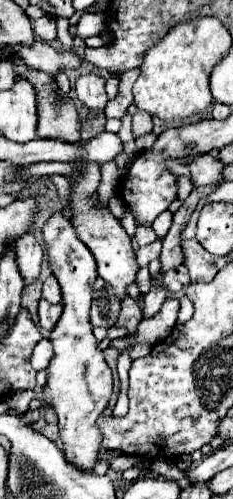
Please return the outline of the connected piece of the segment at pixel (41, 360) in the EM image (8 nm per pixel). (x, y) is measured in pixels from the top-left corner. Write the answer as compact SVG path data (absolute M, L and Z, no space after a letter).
M43 337L43 339L37 343L37 347L35 347L33 355L31 355L31 365L33 365L33 369L35 369L35 371L47 369L47 365L49 365L51 357L53 357L51 341L49 341L47 337Z

